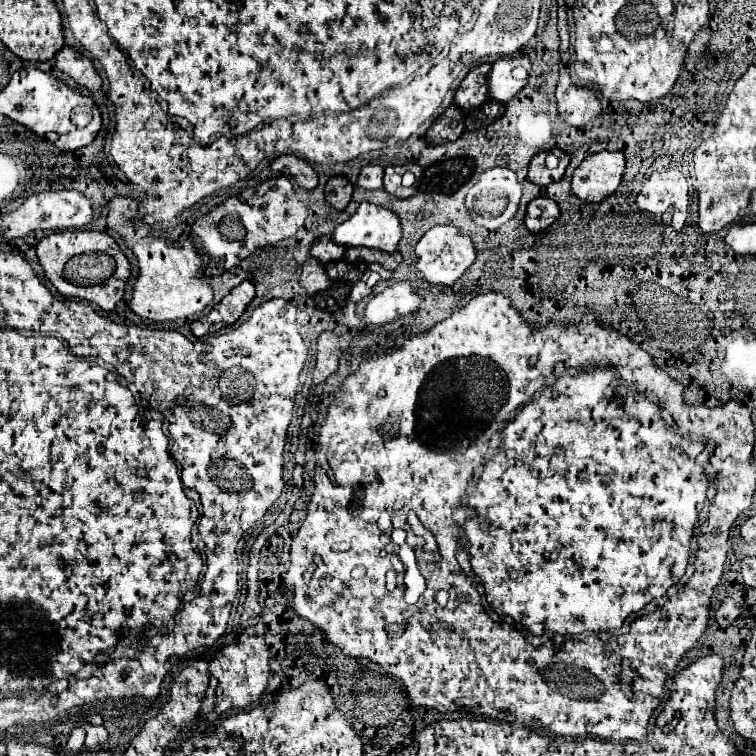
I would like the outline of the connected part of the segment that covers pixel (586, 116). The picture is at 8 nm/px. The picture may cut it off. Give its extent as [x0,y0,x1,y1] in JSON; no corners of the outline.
[556,71,602,127]

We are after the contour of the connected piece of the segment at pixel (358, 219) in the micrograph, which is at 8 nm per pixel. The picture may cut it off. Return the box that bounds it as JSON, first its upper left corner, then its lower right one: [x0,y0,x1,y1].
[332,203,402,253]

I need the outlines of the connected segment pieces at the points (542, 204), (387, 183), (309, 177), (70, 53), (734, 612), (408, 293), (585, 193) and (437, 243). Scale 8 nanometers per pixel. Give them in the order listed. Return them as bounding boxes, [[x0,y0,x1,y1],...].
[[526,197,560,233],[384,163,422,197],[270,155,318,191],[56,45,102,91],[716,597,742,629],[364,281,420,325],[572,151,626,201],[416,225,476,285]]

